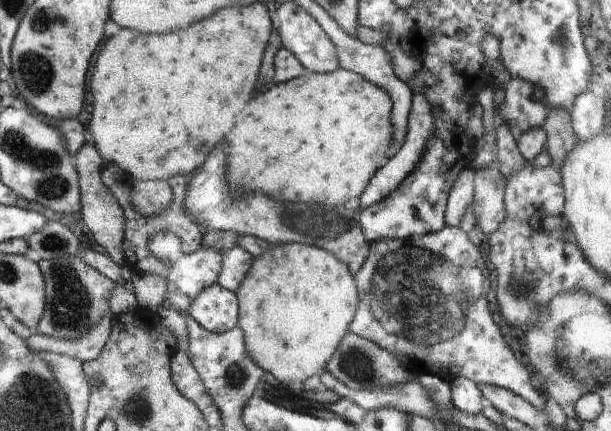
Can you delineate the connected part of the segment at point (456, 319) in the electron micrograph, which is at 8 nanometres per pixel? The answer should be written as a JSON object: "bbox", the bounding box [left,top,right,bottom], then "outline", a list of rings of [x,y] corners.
{"bbox":[350,224,546,410],"outline":[[[446,224],[441,231],[431,232],[421,237],[407,240],[378,240],[377,242],[371,243],[370,251],[365,258],[364,264],[361,266],[359,273],[354,277],[360,302],[358,303],[356,316],[350,323],[350,332],[375,342],[382,348],[390,351],[394,356],[398,357],[398,360],[409,371],[414,371],[417,374],[433,374],[434,376],[439,376],[446,382],[452,382],[457,376],[464,375],[467,379],[474,381],[476,384],[491,384],[508,389],[515,393],[515,395],[527,400],[536,410],[543,410],[546,405],[545,394],[537,391],[531,384],[530,373],[527,372],[526,367],[521,365],[515,358],[511,348],[507,345],[505,340],[503,340],[499,327],[497,327],[491,318],[491,313],[487,306],[487,296],[490,293],[489,290],[492,288],[492,284],[489,281],[489,272],[484,262],[476,245],[471,243],[467,234],[460,227],[456,228],[449,224]]]}

